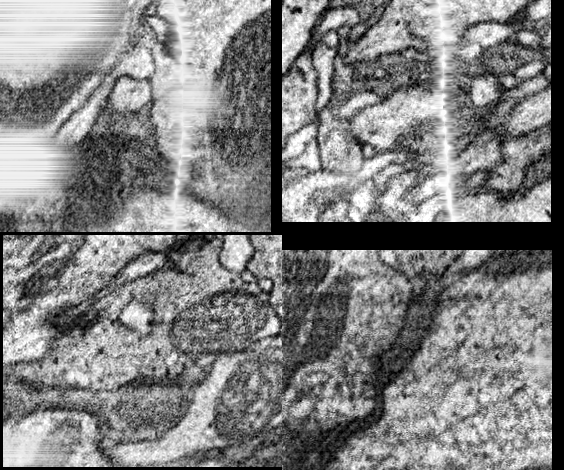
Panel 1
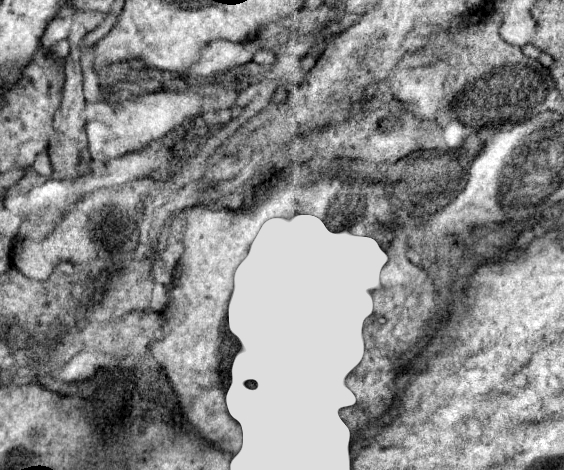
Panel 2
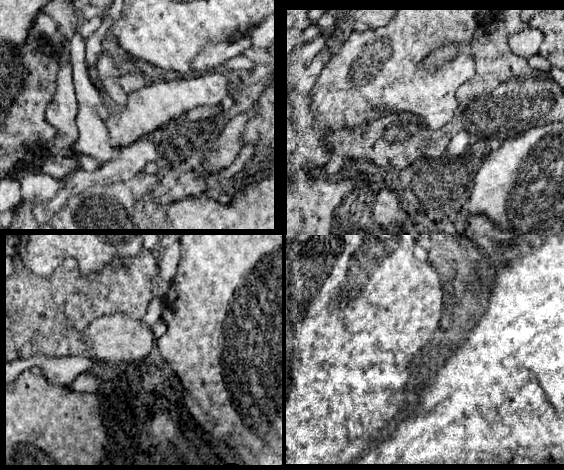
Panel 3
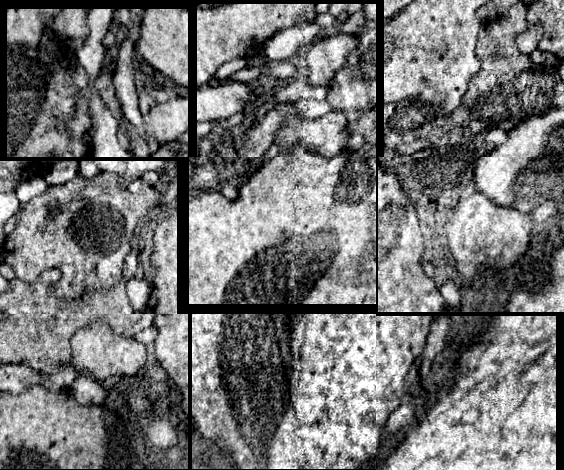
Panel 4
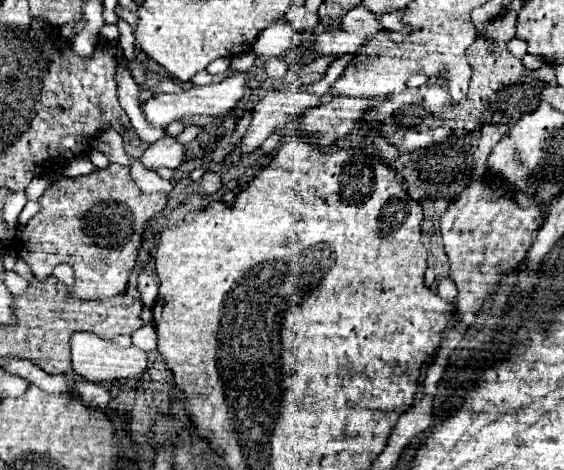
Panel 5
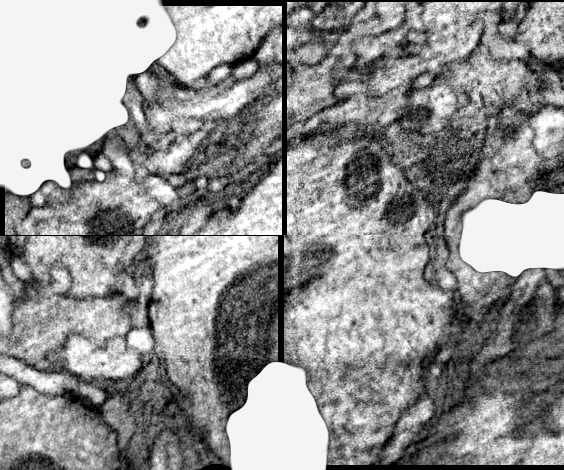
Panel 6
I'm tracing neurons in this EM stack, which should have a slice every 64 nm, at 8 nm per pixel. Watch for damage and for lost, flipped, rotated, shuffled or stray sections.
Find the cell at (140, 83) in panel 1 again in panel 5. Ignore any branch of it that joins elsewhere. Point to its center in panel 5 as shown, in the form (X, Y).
(99, 360)

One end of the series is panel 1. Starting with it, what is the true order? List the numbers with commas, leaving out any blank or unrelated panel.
1, 2, 3, 4, 5, 6

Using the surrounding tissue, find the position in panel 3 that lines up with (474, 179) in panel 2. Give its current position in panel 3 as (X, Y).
(479, 188)

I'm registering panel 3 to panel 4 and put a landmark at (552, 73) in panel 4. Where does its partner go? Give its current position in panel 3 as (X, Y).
(549, 82)

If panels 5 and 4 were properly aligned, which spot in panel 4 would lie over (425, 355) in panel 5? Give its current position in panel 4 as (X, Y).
(416, 357)

